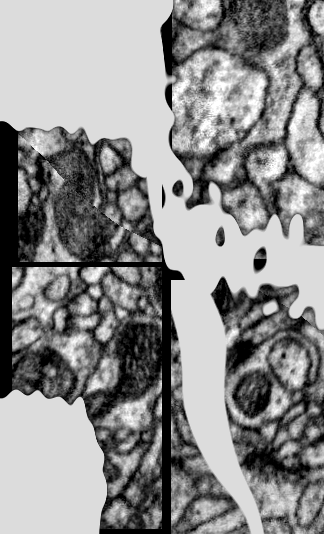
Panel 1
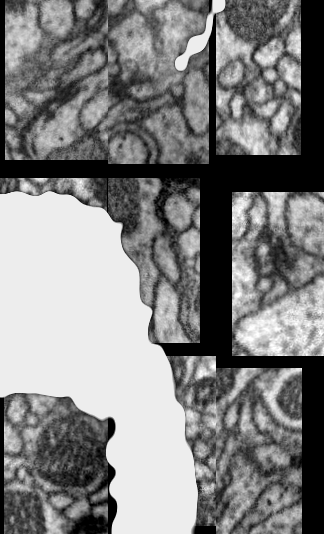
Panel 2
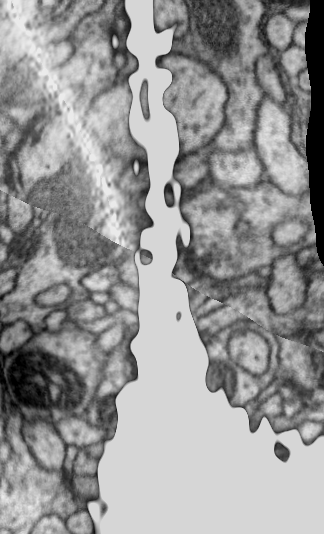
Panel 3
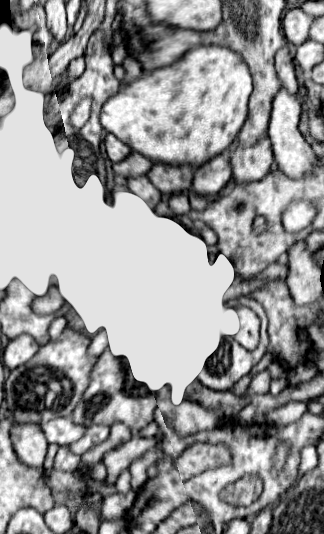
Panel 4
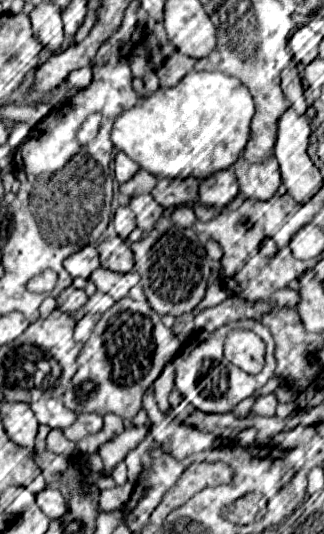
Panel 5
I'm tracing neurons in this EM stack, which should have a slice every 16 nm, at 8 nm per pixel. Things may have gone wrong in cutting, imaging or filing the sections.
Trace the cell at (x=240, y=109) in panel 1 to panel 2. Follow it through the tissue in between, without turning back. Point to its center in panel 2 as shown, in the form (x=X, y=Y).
(x=323, y=331)

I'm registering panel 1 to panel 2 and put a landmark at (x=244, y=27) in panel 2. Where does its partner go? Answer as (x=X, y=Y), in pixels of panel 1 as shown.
(x=77, y=245)

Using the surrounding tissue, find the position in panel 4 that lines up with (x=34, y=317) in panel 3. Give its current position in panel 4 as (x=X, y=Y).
(x=37, y=328)

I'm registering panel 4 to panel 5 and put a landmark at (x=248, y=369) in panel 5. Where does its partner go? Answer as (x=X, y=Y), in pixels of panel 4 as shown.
(x=247, y=345)

